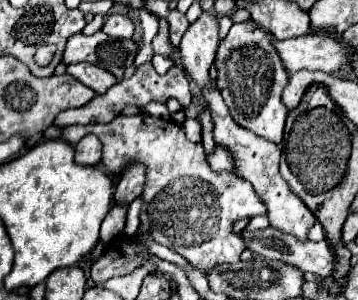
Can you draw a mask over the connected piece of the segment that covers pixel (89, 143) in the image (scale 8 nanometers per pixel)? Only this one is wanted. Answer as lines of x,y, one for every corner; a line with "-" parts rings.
85,135
75,145
75,161
79,165
99,165
101,163
101,143
95,135

